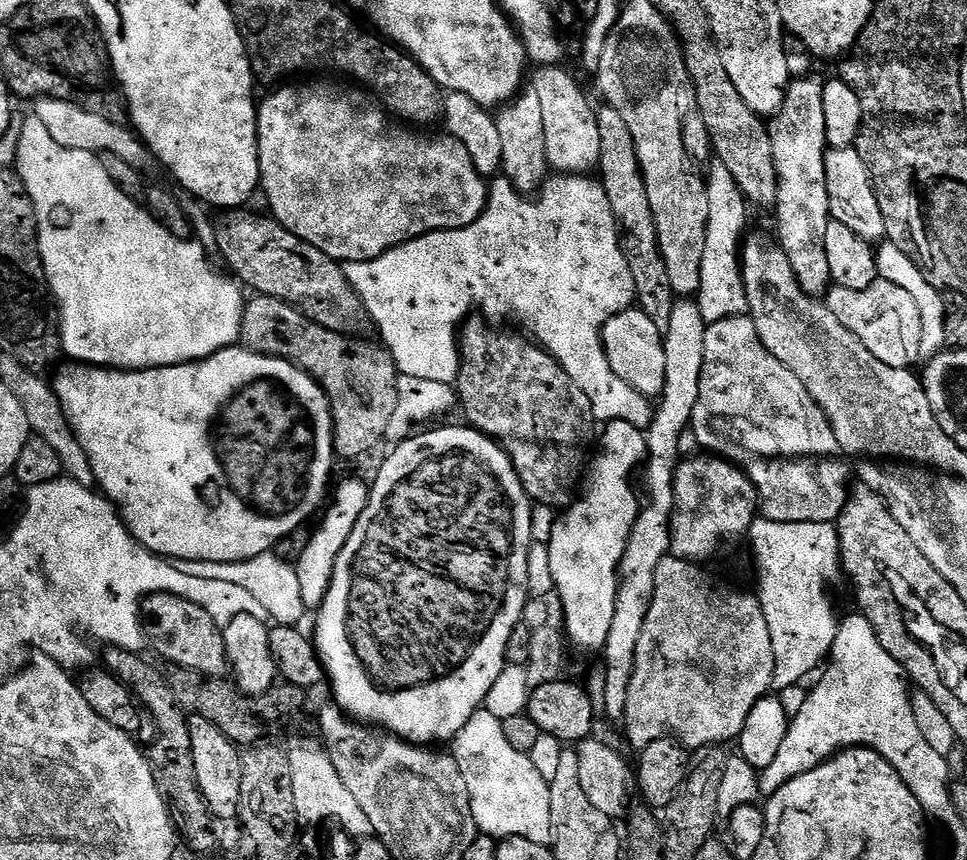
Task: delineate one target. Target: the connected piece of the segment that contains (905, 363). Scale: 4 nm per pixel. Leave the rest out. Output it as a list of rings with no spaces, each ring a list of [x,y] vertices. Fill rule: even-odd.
[[[878,278],[866,290],[846,290],[831,287],[826,293],[828,309],[878,358],[878,362],[886,362],[886,366],[911,369],[912,364],[921,363],[922,319],[918,305],[906,290]]]

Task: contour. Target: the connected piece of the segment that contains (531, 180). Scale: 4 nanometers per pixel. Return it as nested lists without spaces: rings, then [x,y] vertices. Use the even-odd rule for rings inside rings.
[[[528,86],[496,116],[498,135],[502,137],[502,175],[521,194],[532,194],[550,175],[546,158],[546,126],[542,126],[542,102],[536,89]]]

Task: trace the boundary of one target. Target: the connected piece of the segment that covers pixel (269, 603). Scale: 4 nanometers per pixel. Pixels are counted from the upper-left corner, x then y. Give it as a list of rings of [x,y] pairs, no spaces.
[[[274,554],[255,556],[242,562],[202,562],[201,560],[174,560],[170,567],[181,574],[191,574],[194,578],[207,578],[217,582],[231,582],[234,586],[242,586],[266,610],[268,620],[276,624],[299,625],[300,619],[306,615],[302,602],[302,589],[298,583],[298,574],[293,565],[286,563]]]

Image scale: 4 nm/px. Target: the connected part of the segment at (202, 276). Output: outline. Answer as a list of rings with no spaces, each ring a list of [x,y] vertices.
[[[35,114],[24,116],[22,122],[22,138],[18,142],[18,154],[14,165],[15,171],[20,174],[20,181],[26,186],[28,197],[36,212],[36,229],[40,243],[40,257],[44,263],[44,273],[48,279],[48,286],[52,290],[52,299],[55,300],[60,317],[60,342],[65,357],[82,364],[95,364],[97,368],[118,368],[121,370],[143,370],[146,368],[165,368],[175,364],[190,364],[194,360],[205,360],[215,352],[224,348],[233,347],[240,339],[242,314],[246,303],[245,293],[235,279],[223,276],[212,269],[208,261],[209,253],[203,244],[195,239],[174,238],[166,226],[162,226],[148,212],[147,207],[141,206],[132,200],[106,174],[100,156],[86,150],[66,150],[66,146],[58,146],[54,138],[46,130],[46,125]]]

